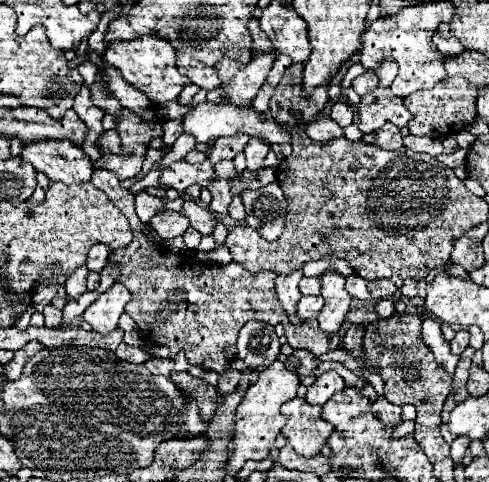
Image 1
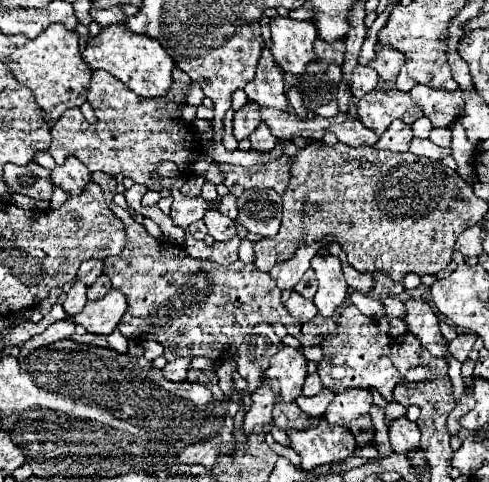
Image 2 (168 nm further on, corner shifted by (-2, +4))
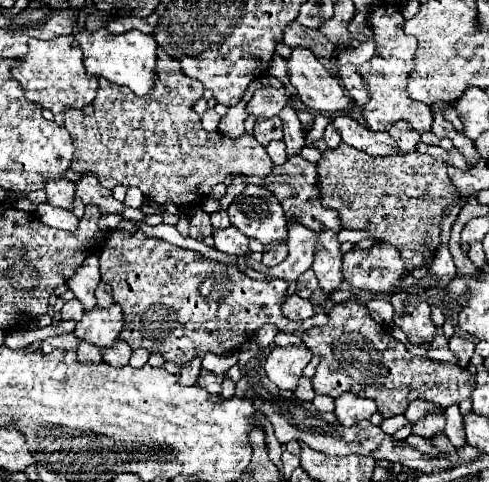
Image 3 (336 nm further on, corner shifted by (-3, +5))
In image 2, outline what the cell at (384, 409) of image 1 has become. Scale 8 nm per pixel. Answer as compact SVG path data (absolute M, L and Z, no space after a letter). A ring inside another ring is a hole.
M400 416L398 420L392 420L388 424L390 430L390 444L394 452L406 454L408 450L416 450L420 444L420 430L416 422L410 422L406 416Z

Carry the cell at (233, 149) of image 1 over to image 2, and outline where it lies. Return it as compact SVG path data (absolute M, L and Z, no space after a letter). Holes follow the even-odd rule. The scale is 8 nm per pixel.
M248 102L242 110L238 110L234 114L234 138L236 140L244 140L252 134L252 130L260 124L260 118L258 118L258 108L254 102Z

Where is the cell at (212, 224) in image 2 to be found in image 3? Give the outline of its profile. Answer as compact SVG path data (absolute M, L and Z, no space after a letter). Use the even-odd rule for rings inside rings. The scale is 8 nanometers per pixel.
M235 227L219 229L213 233L215 249L229 253L229 255L247 255L249 253L249 239Z

